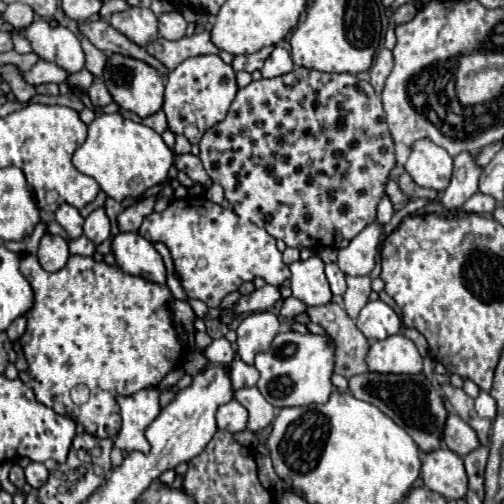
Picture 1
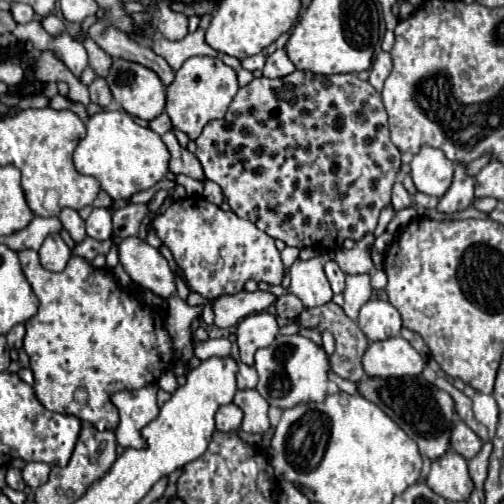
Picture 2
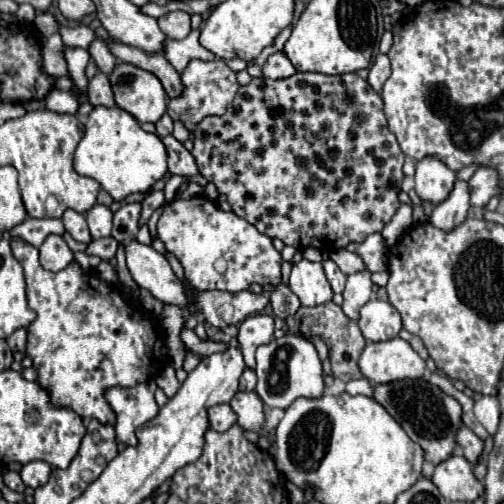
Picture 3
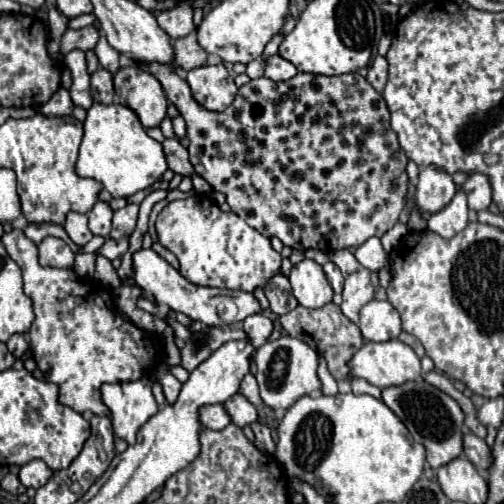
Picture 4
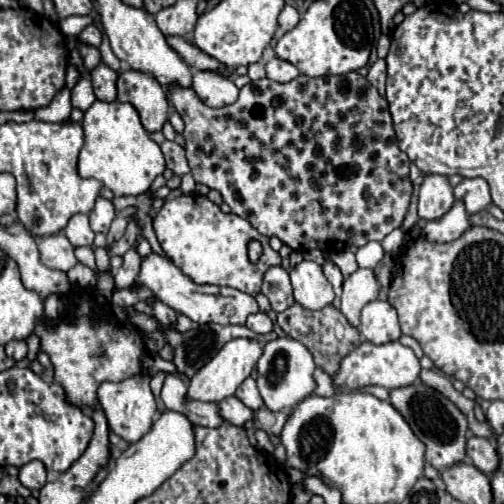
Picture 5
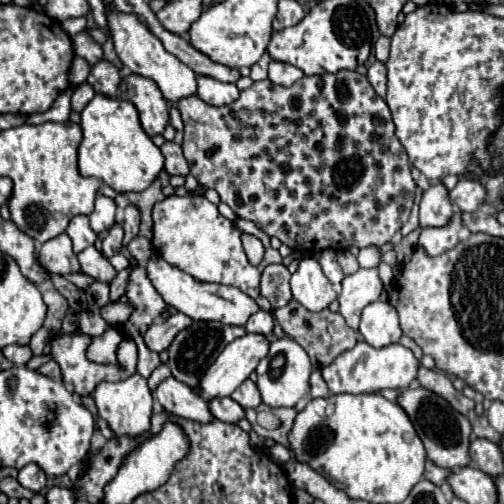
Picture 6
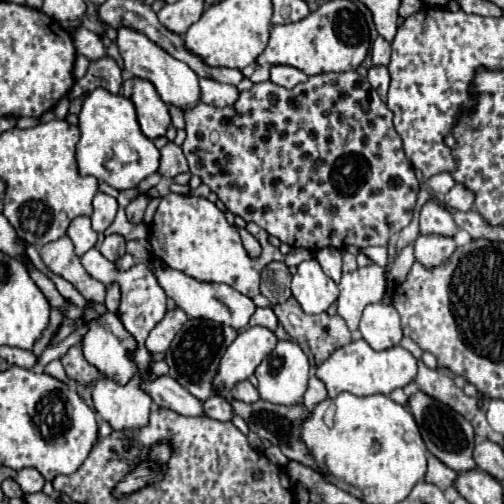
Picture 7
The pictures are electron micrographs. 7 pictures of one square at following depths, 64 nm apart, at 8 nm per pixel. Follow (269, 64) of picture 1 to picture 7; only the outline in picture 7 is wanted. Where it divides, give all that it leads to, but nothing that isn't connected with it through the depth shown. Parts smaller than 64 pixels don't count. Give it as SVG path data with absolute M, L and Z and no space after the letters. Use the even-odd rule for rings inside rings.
M272 66L270 68L270 80L278 86L294 88L296 84L308 80L308 76L304 72L300 72L298 68L292 68L292 66Z

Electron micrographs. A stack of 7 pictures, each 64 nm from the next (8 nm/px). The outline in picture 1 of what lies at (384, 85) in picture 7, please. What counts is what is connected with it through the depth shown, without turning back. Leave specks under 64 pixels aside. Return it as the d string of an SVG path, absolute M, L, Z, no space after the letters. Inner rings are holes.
M380 50L380 54L376 56L376 62L374 66L370 68L370 84L374 86L374 90L380 94L382 88L384 88L384 82L390 74L394 66L394 60L392 60L392 52L390 50Z

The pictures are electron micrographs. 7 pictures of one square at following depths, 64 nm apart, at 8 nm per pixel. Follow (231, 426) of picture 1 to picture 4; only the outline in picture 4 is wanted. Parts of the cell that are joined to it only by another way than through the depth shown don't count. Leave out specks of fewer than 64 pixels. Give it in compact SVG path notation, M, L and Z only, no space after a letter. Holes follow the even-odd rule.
M208 404L208 406L200 408L198 418L200 418L200 424L210 430L222 430L224 426L230 424L230 418L222 404Z

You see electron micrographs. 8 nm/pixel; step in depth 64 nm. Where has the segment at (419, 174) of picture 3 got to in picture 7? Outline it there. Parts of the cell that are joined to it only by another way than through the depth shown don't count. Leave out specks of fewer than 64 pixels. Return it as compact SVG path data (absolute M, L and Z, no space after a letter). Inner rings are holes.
M426 202L420 210L420 234L440 234L440 236L456 236L458 226L446 208L440 208L436 202Z

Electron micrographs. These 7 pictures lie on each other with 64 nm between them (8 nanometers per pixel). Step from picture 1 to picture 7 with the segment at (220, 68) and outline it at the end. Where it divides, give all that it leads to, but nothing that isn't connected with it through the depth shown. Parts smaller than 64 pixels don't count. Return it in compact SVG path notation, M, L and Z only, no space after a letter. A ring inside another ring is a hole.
M200 78L200 90L202 90L202 102L218 106L218 108L232 106L240 96L236 86L222 84L222 82L208 80L208 78Z

